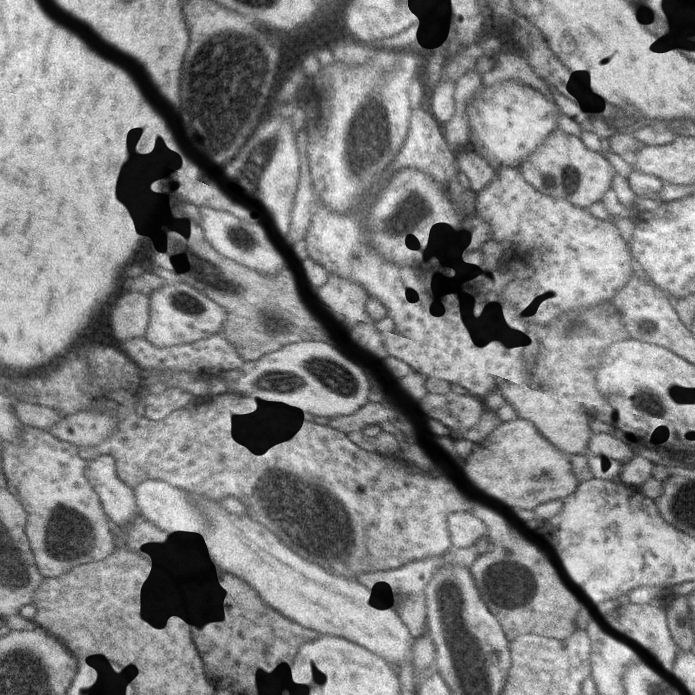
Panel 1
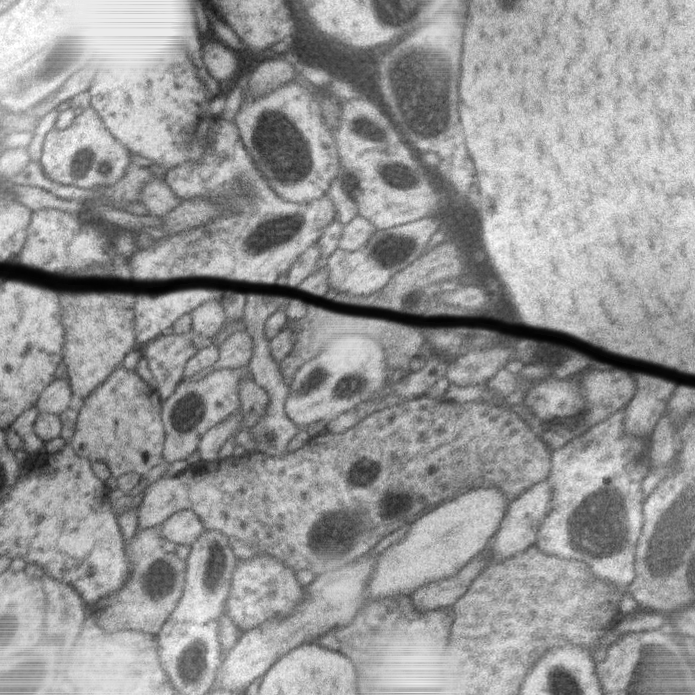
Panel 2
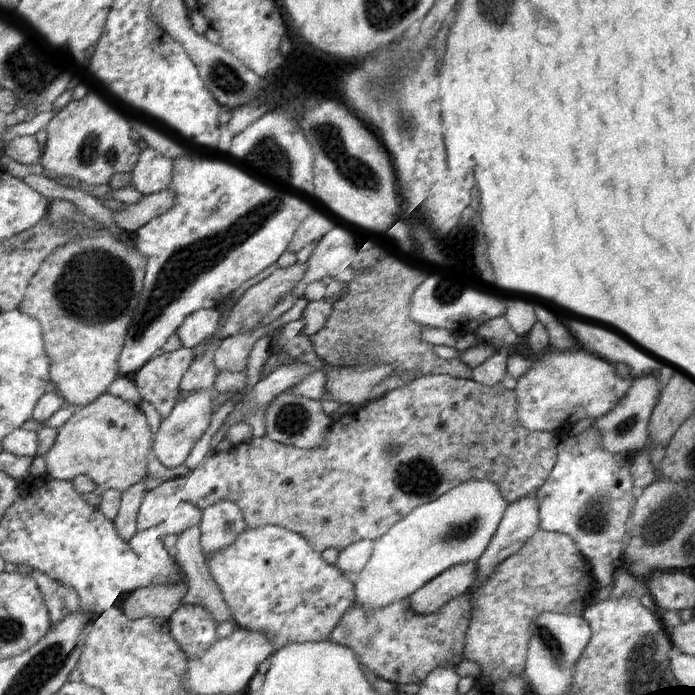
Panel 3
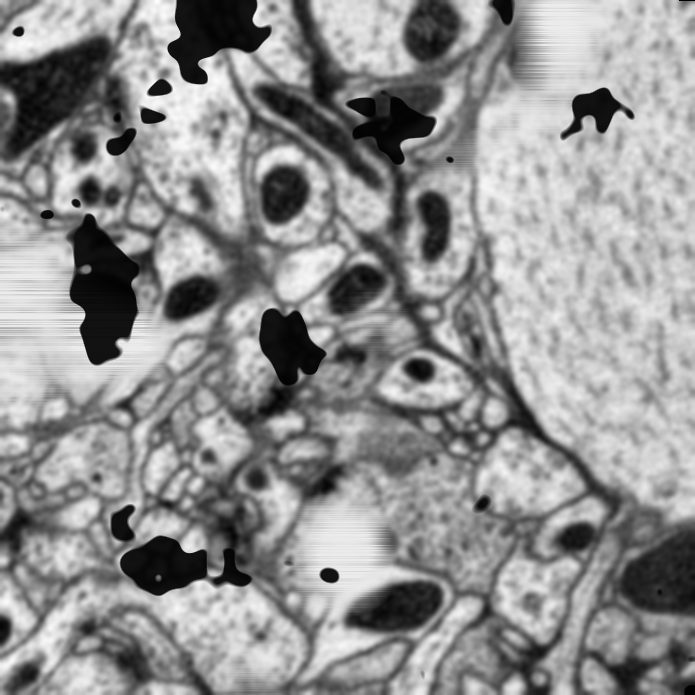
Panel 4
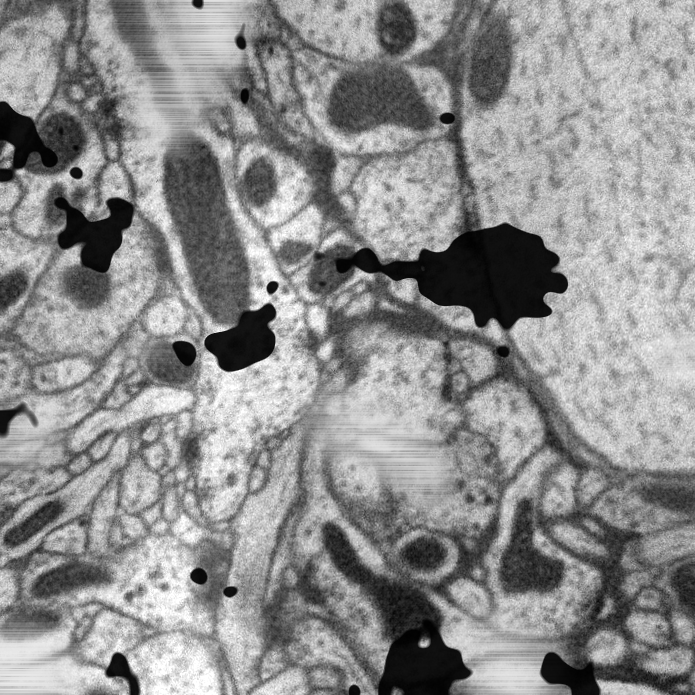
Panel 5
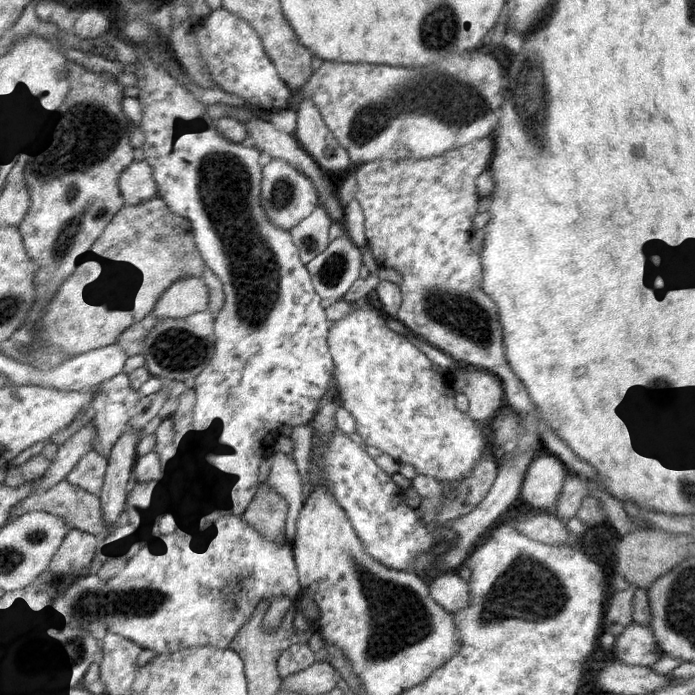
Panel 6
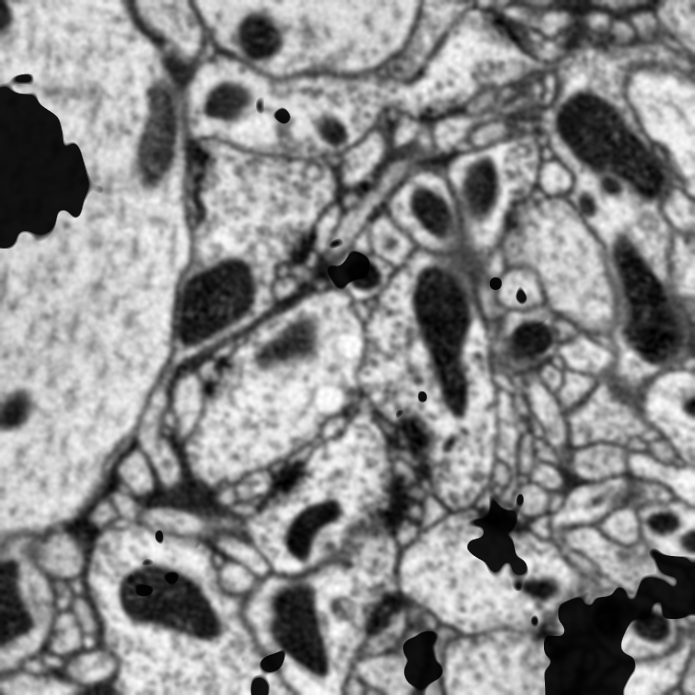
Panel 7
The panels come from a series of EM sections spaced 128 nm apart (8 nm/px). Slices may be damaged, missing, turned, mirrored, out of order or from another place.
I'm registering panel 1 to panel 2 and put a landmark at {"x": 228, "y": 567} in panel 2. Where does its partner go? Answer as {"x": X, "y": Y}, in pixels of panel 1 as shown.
{"x": 433, "y": 569}

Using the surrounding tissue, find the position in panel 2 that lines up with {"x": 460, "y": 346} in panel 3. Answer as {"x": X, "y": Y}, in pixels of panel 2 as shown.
{"x": 438, "y": 363}

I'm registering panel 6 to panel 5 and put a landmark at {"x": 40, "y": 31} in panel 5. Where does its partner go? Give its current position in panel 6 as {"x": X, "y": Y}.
{"x": 59, "y": 18}

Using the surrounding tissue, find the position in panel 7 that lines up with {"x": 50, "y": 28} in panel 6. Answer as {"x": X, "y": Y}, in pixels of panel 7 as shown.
{"x": 631, "y": 25}

